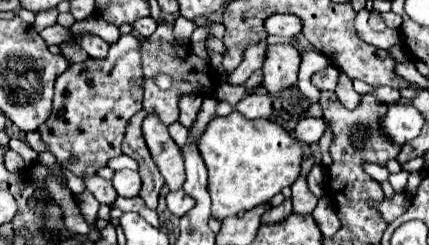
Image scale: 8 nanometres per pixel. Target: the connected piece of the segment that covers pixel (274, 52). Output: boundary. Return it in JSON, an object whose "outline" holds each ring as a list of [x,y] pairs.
{"outline":[[[270,45],[266,53],[266,61],[262,65],[262,71],[264,71],[262,87],[274,97],[286,89],[296,87],[300,61],[302,61],[302,55],[298,53],[296,47]]]}

